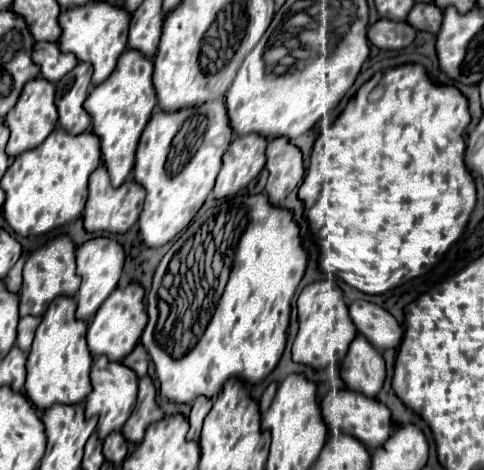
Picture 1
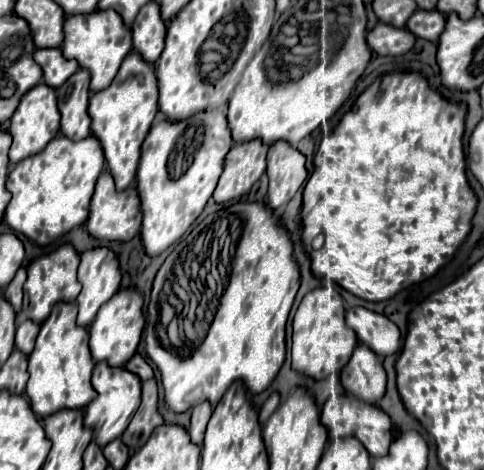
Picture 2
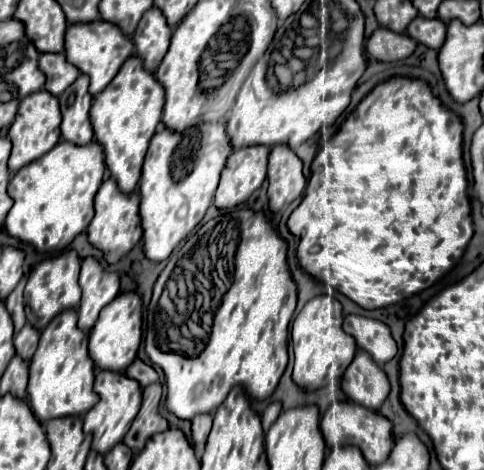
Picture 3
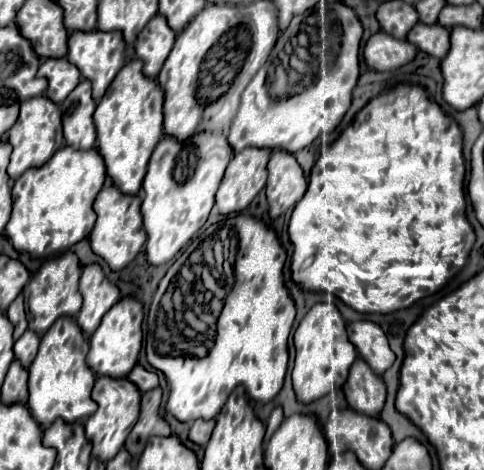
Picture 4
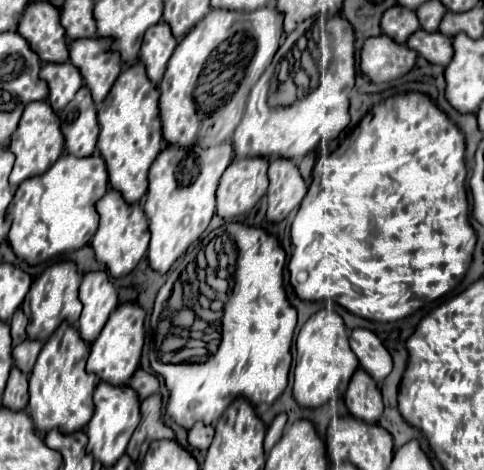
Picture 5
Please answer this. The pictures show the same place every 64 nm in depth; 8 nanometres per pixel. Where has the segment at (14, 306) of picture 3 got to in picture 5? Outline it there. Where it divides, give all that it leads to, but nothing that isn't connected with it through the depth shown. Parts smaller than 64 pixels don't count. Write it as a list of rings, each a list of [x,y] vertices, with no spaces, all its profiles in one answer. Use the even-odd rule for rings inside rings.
[[[18,310],[16,314],[14,314],[14,318],[12,318],[12,322],[10,322],[10,328],[12,328],[12,344],[14,346],[18,346],[18,344],[22,344],[24,340],[26,340],[26,316],[24,316],[24,312],[22,310]]]

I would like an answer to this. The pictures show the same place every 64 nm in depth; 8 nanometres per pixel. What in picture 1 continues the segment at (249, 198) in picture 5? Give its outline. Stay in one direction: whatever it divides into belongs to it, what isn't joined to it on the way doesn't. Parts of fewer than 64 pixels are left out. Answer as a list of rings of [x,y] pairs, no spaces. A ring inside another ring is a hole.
[[[256,134],[240,136],[236,138],[226,154],[224,164],[218,174],[216,186],[214,186],[214,198],[222,200],[228,196],[236,196],[240,190],[244,190],[264,168],[266,164],[266,140]]]

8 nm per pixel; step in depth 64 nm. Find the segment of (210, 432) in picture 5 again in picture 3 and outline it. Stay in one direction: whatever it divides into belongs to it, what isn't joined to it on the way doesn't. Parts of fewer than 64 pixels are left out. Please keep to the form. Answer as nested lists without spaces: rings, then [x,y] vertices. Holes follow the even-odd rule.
[[[198,414],[192,420],[192,440],[198,448],[206,444],[210,430],[212,430],[212,414]]]

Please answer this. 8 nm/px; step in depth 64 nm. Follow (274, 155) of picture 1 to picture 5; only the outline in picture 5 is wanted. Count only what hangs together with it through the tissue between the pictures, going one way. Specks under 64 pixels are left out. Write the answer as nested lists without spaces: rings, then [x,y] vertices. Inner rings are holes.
[[[272,158],[268,168],[268,222],[282,222],[294,208],[300,206],[306,194],[306,182],[300,178],[298,166],[292,160]]]

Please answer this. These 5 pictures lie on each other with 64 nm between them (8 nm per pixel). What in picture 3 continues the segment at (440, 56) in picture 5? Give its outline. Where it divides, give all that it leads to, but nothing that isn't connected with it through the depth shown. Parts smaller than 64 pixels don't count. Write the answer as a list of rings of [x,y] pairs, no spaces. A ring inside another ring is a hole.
[[[422,16],[414,18],[406,30],[408,36],[412,36],[412,40],[416,40],[418,44],[424,44],[432,50],[440,50],[444,44],[444,36],[446,36],[446,24],[438,18],[434,20],[426,20]]]

